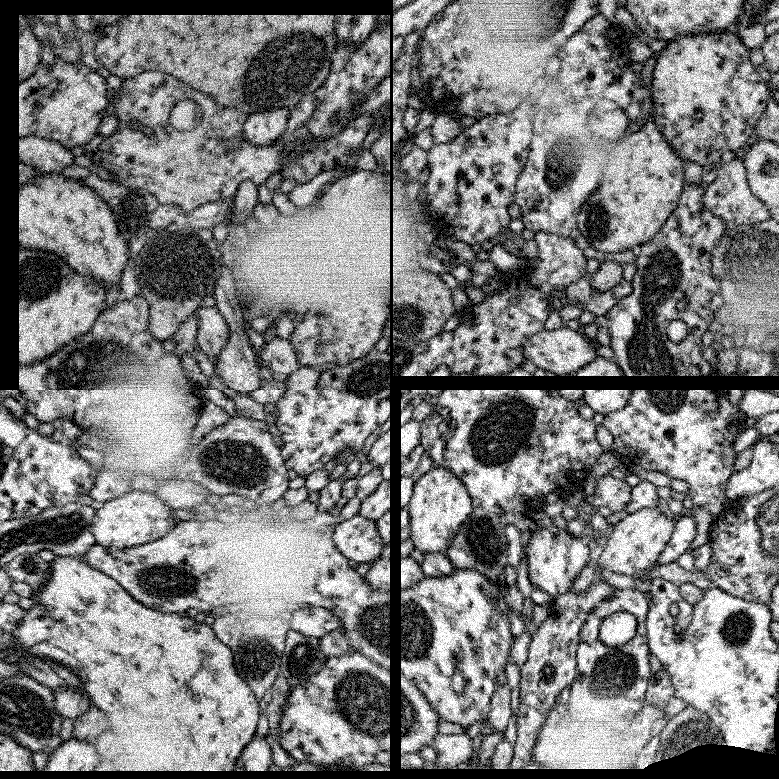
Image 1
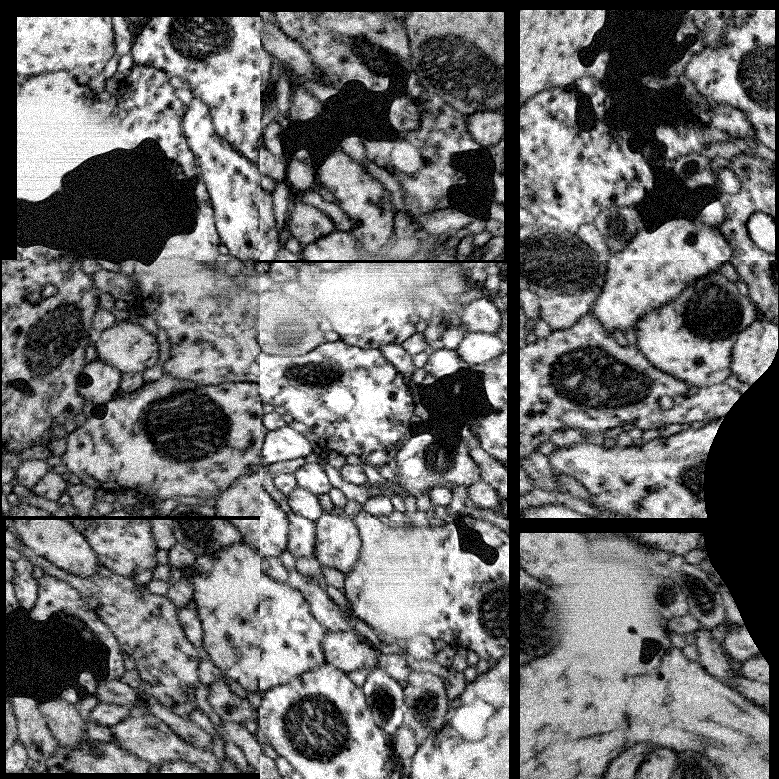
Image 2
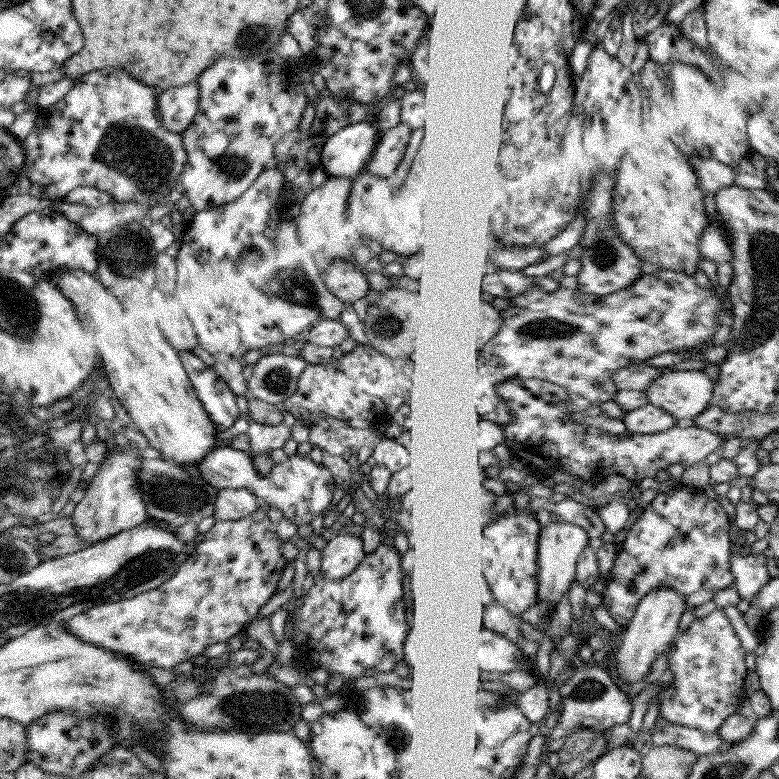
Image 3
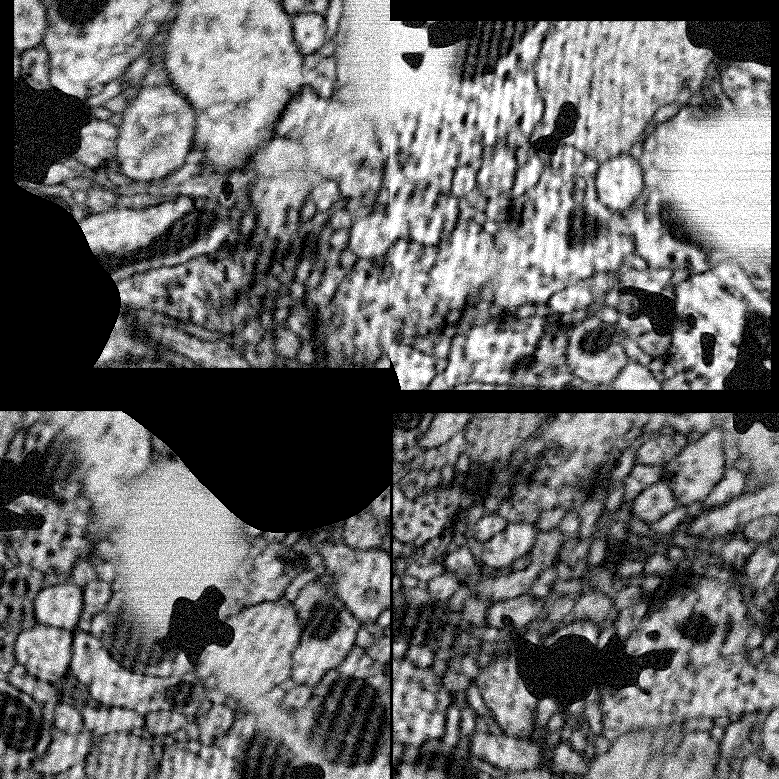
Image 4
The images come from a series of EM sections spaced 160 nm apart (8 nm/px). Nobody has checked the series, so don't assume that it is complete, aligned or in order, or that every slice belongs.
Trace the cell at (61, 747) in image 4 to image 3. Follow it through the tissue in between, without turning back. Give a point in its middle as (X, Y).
(327, 333)

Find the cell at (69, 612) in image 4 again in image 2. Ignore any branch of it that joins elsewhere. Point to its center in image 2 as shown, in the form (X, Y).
(354, 190)

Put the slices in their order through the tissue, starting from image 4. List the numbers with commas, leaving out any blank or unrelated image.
4, 3, 2, 1

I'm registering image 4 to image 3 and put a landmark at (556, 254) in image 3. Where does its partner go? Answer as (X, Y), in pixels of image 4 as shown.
(182, 694)

